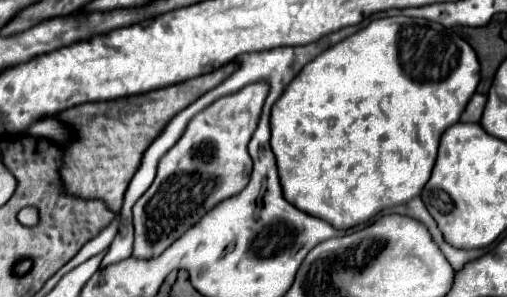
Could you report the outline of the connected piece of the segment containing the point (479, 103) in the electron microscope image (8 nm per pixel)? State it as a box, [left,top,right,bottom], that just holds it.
[460,93,488,123]

